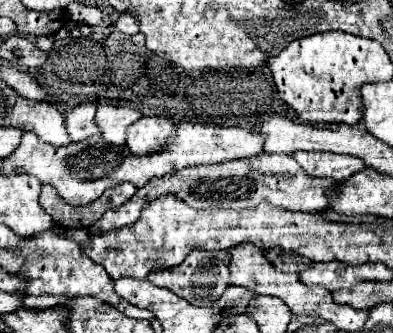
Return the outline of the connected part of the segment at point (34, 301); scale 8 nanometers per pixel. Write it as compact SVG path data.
M40 295L40 297L26 297L24 299L24 305L26 307L36 307L36 309L48 309L52 307L54 303L66 303L70 300L70 297L62 295L62 297L54 297L54 295Z

